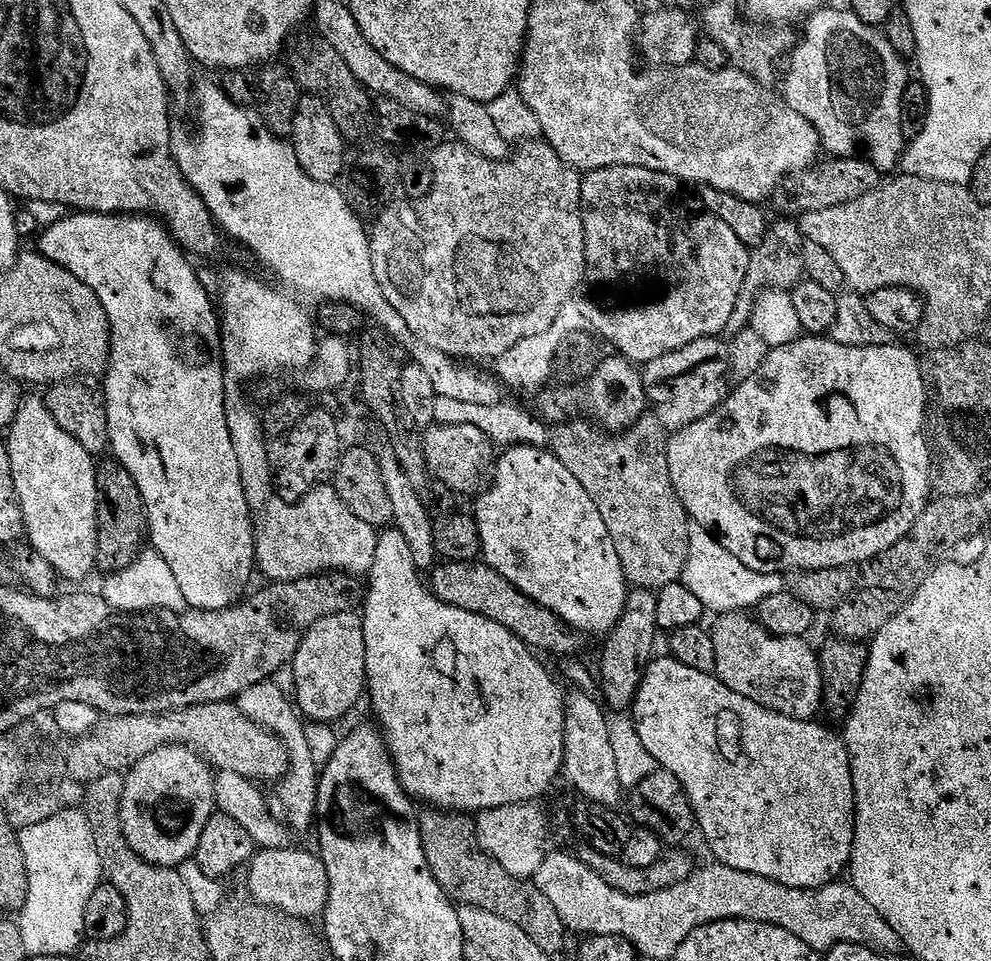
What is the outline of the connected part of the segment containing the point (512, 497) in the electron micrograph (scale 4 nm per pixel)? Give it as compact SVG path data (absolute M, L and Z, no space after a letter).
M518 444L505 447L501 452L504 453L501 456L499 453L498 459L495 461L494 471L491 473L486 491L475 497L477 500L474 519L480 535L483 563L498 570L498 574L502 574L502 578L506 578L506 582L514 582L514 586L518 586L518 590L522 590L522 594L534 598L534 602L538 602L542 606L546 606L546 610L558 614L558 618L562 618L565 624L569 624L577 632L581 634L593 632L597 638L603 637L618 622L630 591L630 585L624 579L622 562L618 562L618 550L614 550L614 542L606 530L606 522L602 522L602 514L598 514L598 506L594 506L590 494L586 494L586 490L582 490L582 482L578 482L578 478L574 478L574 474L570 474L570 470L566 470L566 466L562 466L562 462L558 462L558 458L552 451Z

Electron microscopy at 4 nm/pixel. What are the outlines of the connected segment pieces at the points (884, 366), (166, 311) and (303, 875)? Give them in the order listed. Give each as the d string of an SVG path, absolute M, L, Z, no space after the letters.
M805 335L799 340L790 342L781 348L773 348L768 353L766 362L762 362L762 366L757 372L746 381L737 383L735 387L729 391L726 401L720 407L701 421L696 421L692 425L686 426L680 432L674 432L668 438L668 469L670 470L670 478L672 485L676 491L676 497L682 502L682 506L688 512L688 519L697 528L704 528L710 535L716 537L716 540L730 554L734 554L734 558L738 558L738 562L742 562L742 566L746 566L755 572L762 574L787 574L798 570L826 570L827 568L847 568L849 566L864 566L868 561L873 560L875 556L880 556L886 550L890 550L890 546L894 546L894 542L898 542L906 534L910 534L910 526L914 526L914 522L918 522L918 514L922 514L922 510L926 510L928 501L933 495L930 478L930 462L932 461L932 450L928 447L928 438L926 435L926 417L928 414L928 389L924 383L924 375L920 369L920 356L912 353L908 348L899 348L899 343L883 344L882 346L870 346L869 348L855 348L854 346L842 346L838 342L834 342L830 338L823 336Z
M80 212L80 213L79 213L79 214L68 214L68 215L65 215L65 217L64 217L64 219L63 219L63 220L59 220L59 222L58 222L58 223L56 223L56 224L51 224L51 225L50 225L50 226L49 226L49 227L48 227L48 228L46 228L46 229L43 229L43 231L41 231L41 232L40 232L40 233L39 233L39 234L40 234L40 235L41 235L41 236L40 236L40 245L38 245L38 251L39 251L39 253L40 253L40 255L41 255L41 256L45 256L45 258L46 258L46 259L48 259L48 260L49 260L49 261L50 261L50 262L54 262L54 263L55 263L55 264L57 264L57 265L58 265L58 266L62 266L62 267L63 267L63 268L64 268L64 269L65 269L65 270L67 270L67 272L69 272L69 273L70 273L70 274L74 274L74 278L78 278L78 282L82 282L82 283L83 283L83 284L85 284L85 285L86 285L86 286L90 286L90 290L94 290L94 294L98 294L98 298L99 298L99 299L100 299L100 301L101 301L101 302L102 302L102 310L106 310L106 318L107 318L107 319L108 319L108 328L109 328L109 330L111 330L111 332L112 332L112 343L111 343L111 344L109 344L109 345L108 345L108 362L107 362L107 365L106 365L106 375L105 375L105 376L104 376L104 377L103 377L103 380L102 380L102 383L104 383L104 385L102 385L102 391L103 391L103 393L104 393L104 401L105 401L105 402L106 402L106 410L107 410L107 411L108 411L108 429L109 429L109 430L110 430L110 438L109 438L109 439L108 439L108 443L109 443L109 445L110 445L110 452L111 452L111 455L112 455L112 456L113 456L113 457L115 457L115 459L117 459L117 460L119 460L119 461L120 461L120 464L121 464L121 465L122 465L122 466L126 466L126 470L130 470L130 474L131 474L131 475L132 475L132 477L133 477L133 478L134 478L134 482L138 482L138 490L139 490L139 491L140 491L140 493L141 493L141 494L142 494L142 498L143 498L143 499L144 499L144 508L145 508L145 510L147 510L147 512L148 512L148 534L149 534L149 537L150 537L150 544L151 544L151 547L152 547L152 548L153 548L153 549L154 549L154 551L155 551L155 552L157 552L157 553L158 553L158 554L162 554L162 558L166 558L166 566L170 566L170 571L172 571L172 572L173 572L173 573L174 573L174 579L175 579L175 580L177 580L177 581L178 581L178 586L179 586L179 587L180 587L180 588L181 588L181 590L182 590L182 598L183 598L183 599L184 599L184 603L185 603L185 605L187 605L187 607L188 607L188 608L189 608L189 609L192 609L192 610L199 610L199 611L200 611L200 612L201 612L201 613L203 613L203 612L202 612L202 611L204 611L204 612L212 612L212 614L219 614L219 613L220 613L220 611L222 611L222 610L223 610L223 609L224 609L224 608L230 608L230 607L232 607L232 605L233 605L233 604L235 604L235 603L237 603L237 601L239 601L239 600L240 600L240 599L241 599L241 597L243 597L243 596L244 596L244 595L245 595L245 592L244 592L244 587L246 587L246 586L247 586L247 584L248 584L248 579L250 579L250 578L251 578L251 576L252 576L252 572L253 572L253 576L254 576L254 569L255 569L255 568L256 568L256 544L255 544L255 533L254 533L254 516L253 516L253 520L252 520L252 512L253 512L253 509L252 509L252 508L251 508L251 507L250 507L250 505L249 505L249 502L248 502L248 496L247 496L247 495L246 495L246 493L245 493L245 492L244 492L244 491L243 491L243 490L242 490L242 474L238 474L238 458L234 458L234 444L233 444L233 443L232 443L232 442L230 442L230 430L229 430L229 429L228 429L228 427L227 427L227 426L226 426L226 398L225 398L225 397L224 397L224 394L225 394L225 391L226 391L226 381L225 381L225 379L224 379L224 353L223 353L223 352L221 352L221 351L220 351L220 317L219 317L219 315L218 315L218 308L217 308L217 305L216 305L216 304L215 304L215 303L214 303L214 300L213 300L213 297L212 297L212 300L211 300L211 298L210 298L210 297L208 297L208 291L209 291L209 289L208 289L208 288L207 288L207 287L206 287L206 285L205 285L205 284L203 284L203 282L201 282L201 281L200 281L200 272L199 272L199 271L197 271L197 269L195 269L195 270L194 270L194 269L192 269L192 264L191 264L191 262L192 262L192 263L193 263L193 261L192 261L192 260L191 260L191 259L189 259L189 257L188 257L188 256L187 256L187 255L186 255L186 253L185 253L185 251L184 251L184 249L183 249L183 248L181 248L181 247L180 247L180 245L179 245L179 244L177 244L177 243L176 243L176 240L175 240L175 239L174 239L174 237L173 237L173 236L171 236L171 235L170 235L170 233L169 233L169 232L168 232L168 230L167 230L167 228L165 228L165 227L164 227L164 225L163 225L163 224L161 224L161 223L160 223L160 221L159 221L159 219L156 219L156 218L153 218L153 217L152 217L152 216L151 216L151 215L148 215L148 214L105 214L105 213L102 213L102 212Z
M293 846L282 850L260 850L253 855L247 865L247 895L257 904L278 910L298 920L312 922L312 919L323 917L324 907L330 894L330 882L326 874L324 861L315 851L299 852Z

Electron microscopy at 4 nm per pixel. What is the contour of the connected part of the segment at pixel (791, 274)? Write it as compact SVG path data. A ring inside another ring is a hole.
M780 218L777 224L769 227L762 242L750 252L750 266L746 270L744 289L736 303L734 314L730 314L730 322L724 327L723 335L731 338L743 332L752 323L752 306L761 292L788 292L805 279L802 262L804 236L800 232L800 225L795 219Z

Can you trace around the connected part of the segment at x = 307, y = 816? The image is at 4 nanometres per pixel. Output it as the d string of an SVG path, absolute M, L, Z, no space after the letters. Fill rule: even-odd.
M276 682L250 686L250 690L246 690L238 698L238 707L242 710L242 714L246 714L246 718L250 718L250 722L262 726L268 732L275 732L284 741L288 748L288 773L278 784L280 804L284 807L285 814L288 815L286 820L293 833L300 834L306 831L311 824L313 827L316 820L316 799L320 778L318 766L314 758L310 758L310 745L306 742L304 733L306 724L301 713L294 707L289 697L288 700L284 697L283 690L276 685Z

